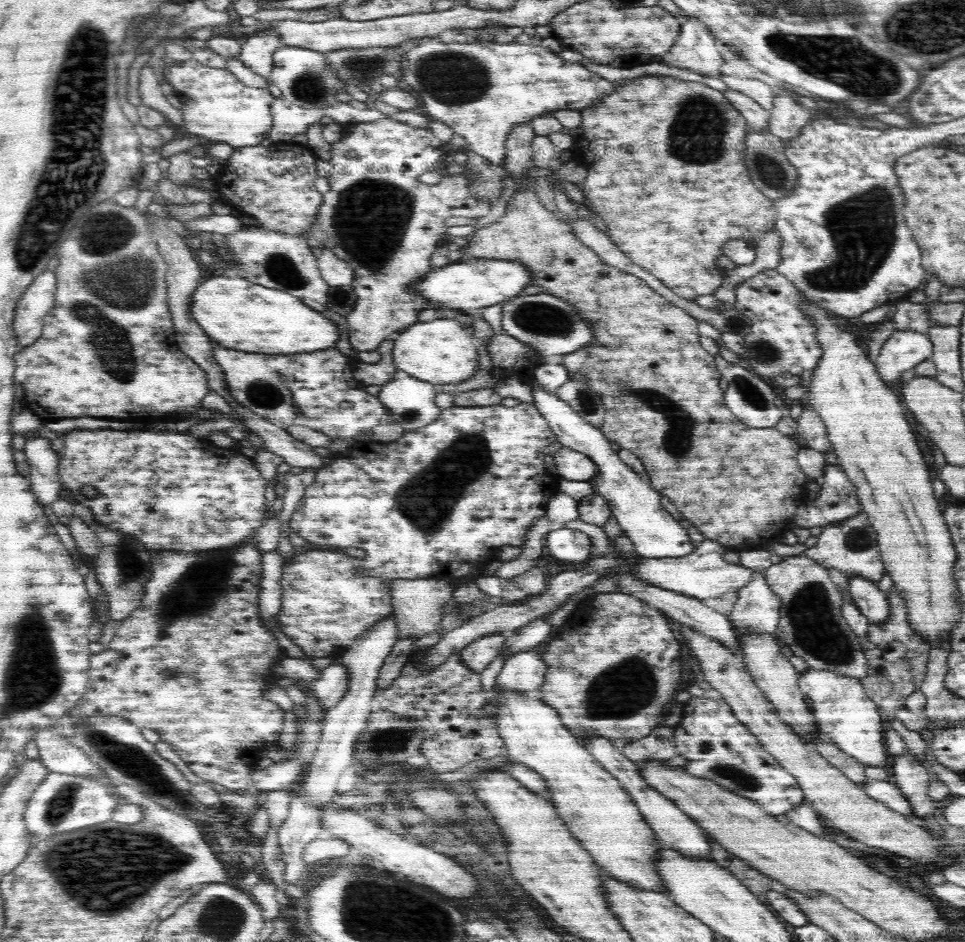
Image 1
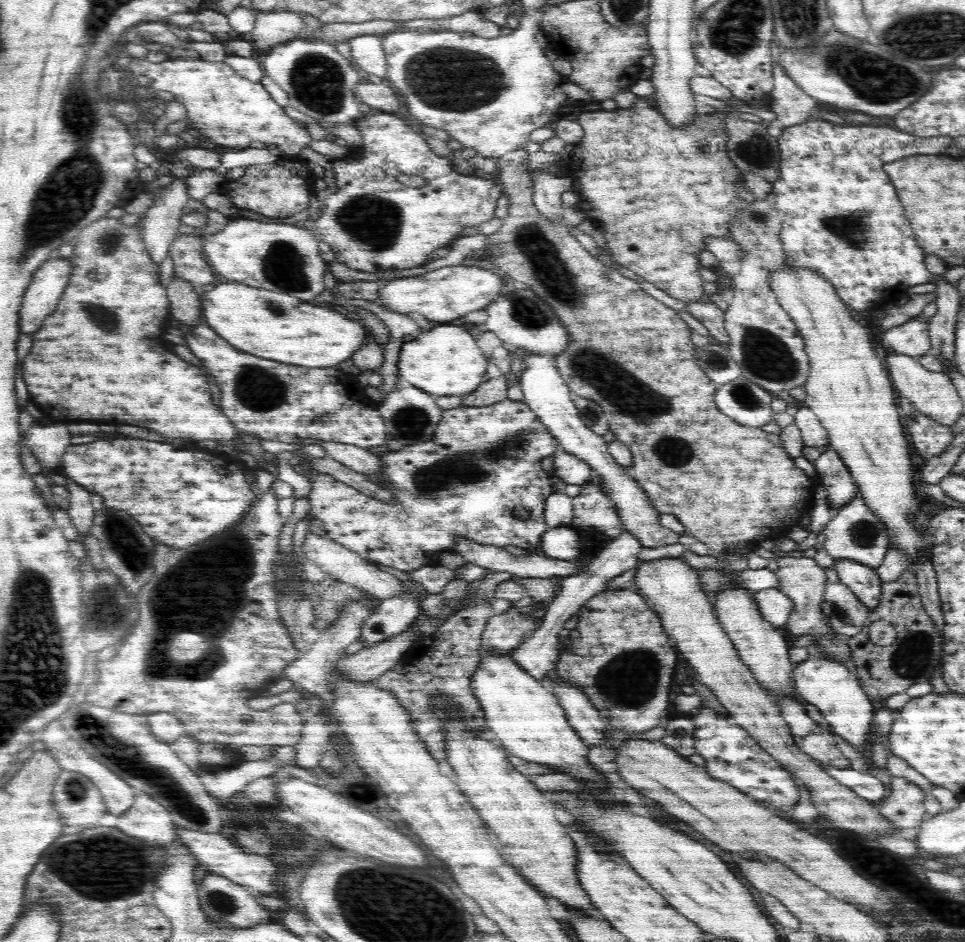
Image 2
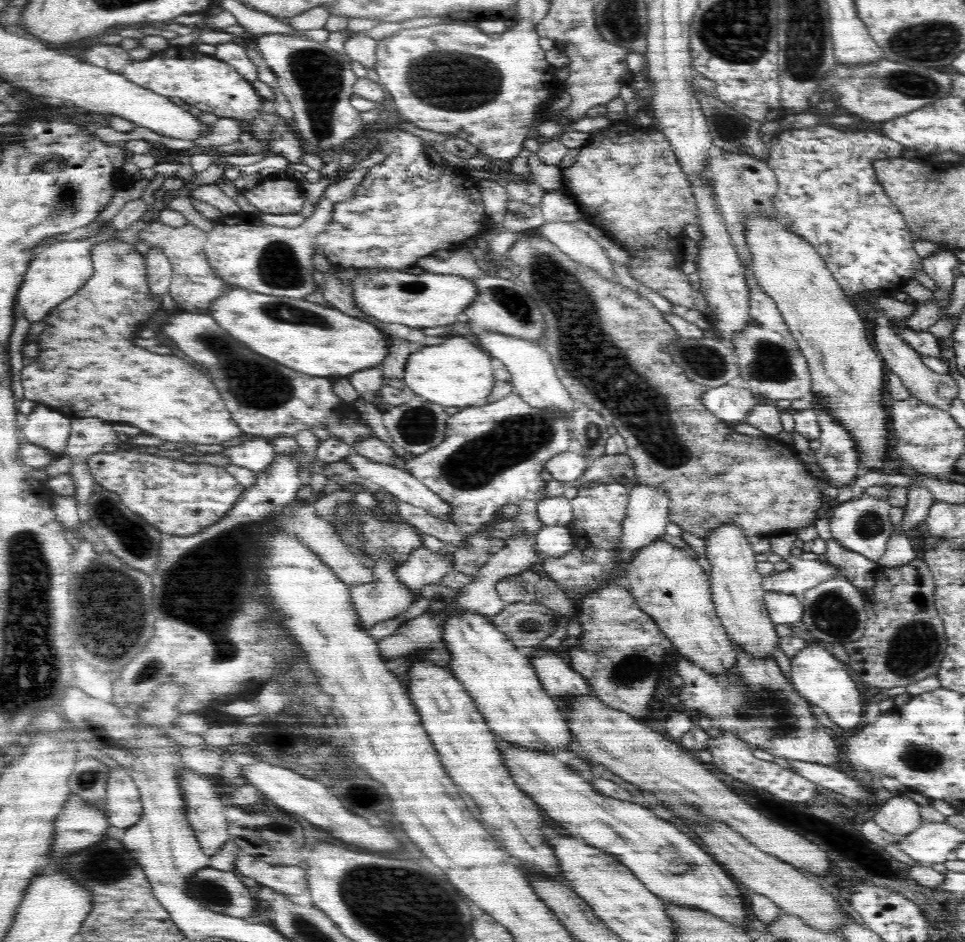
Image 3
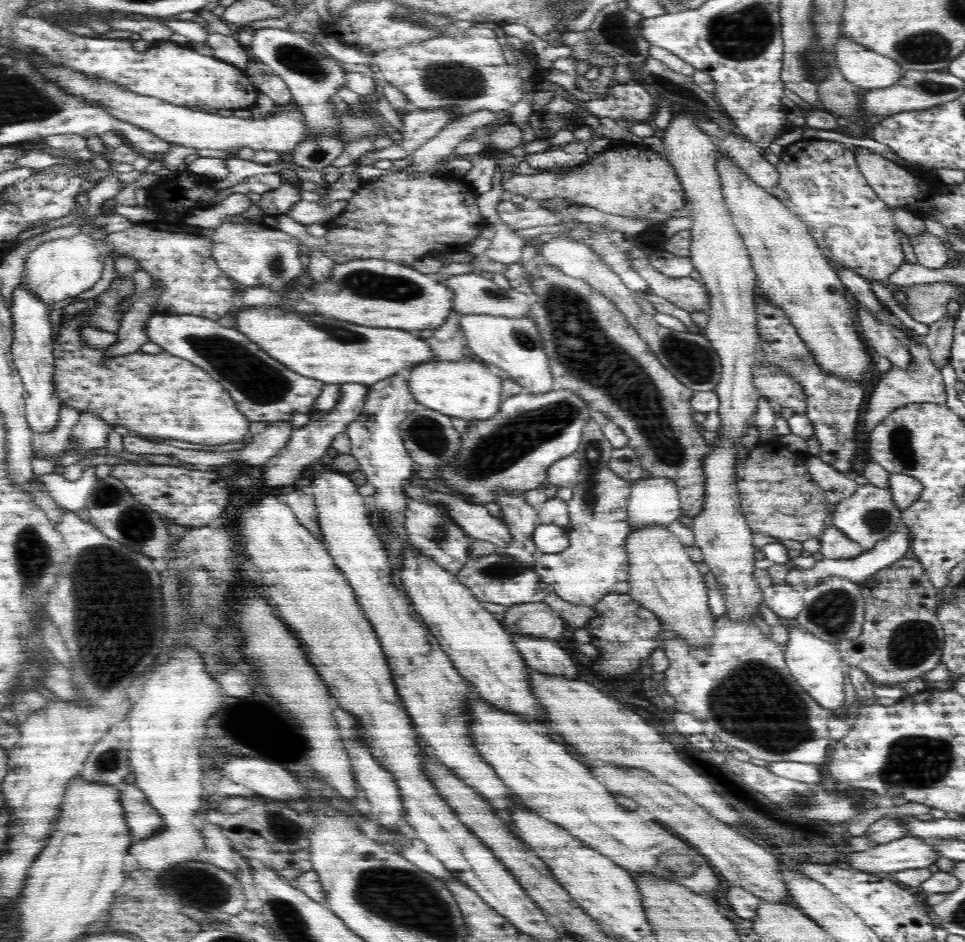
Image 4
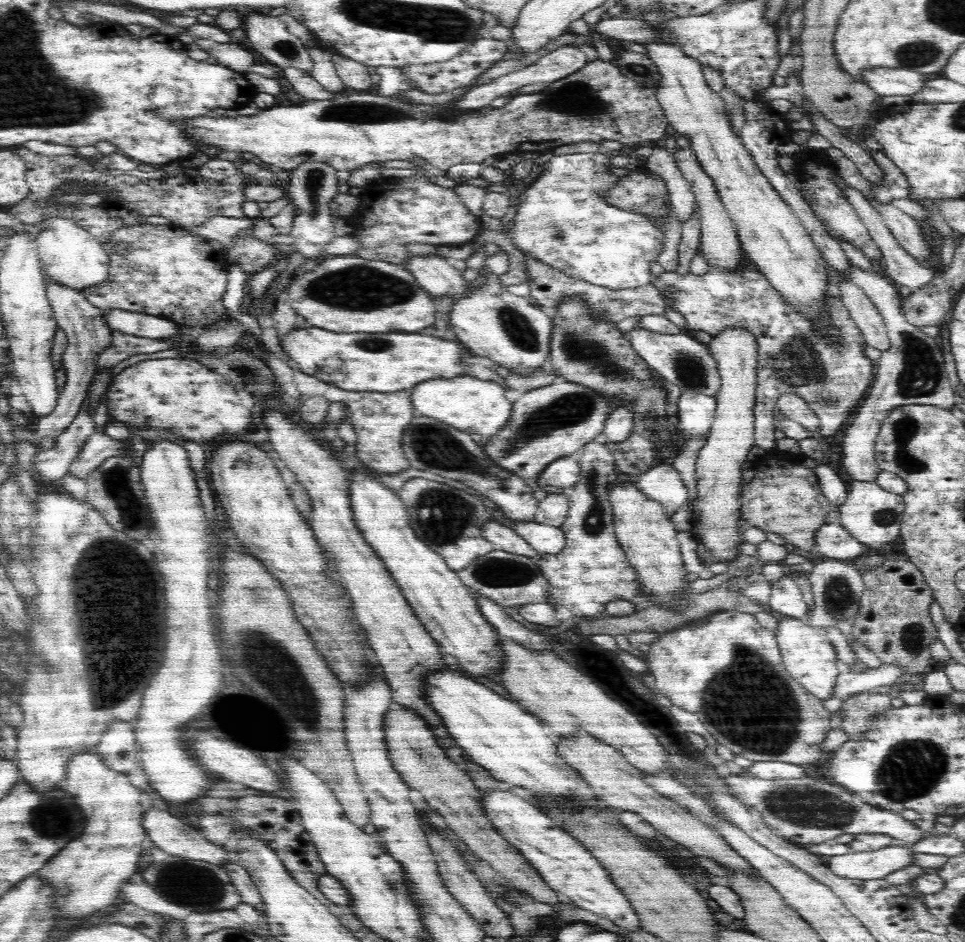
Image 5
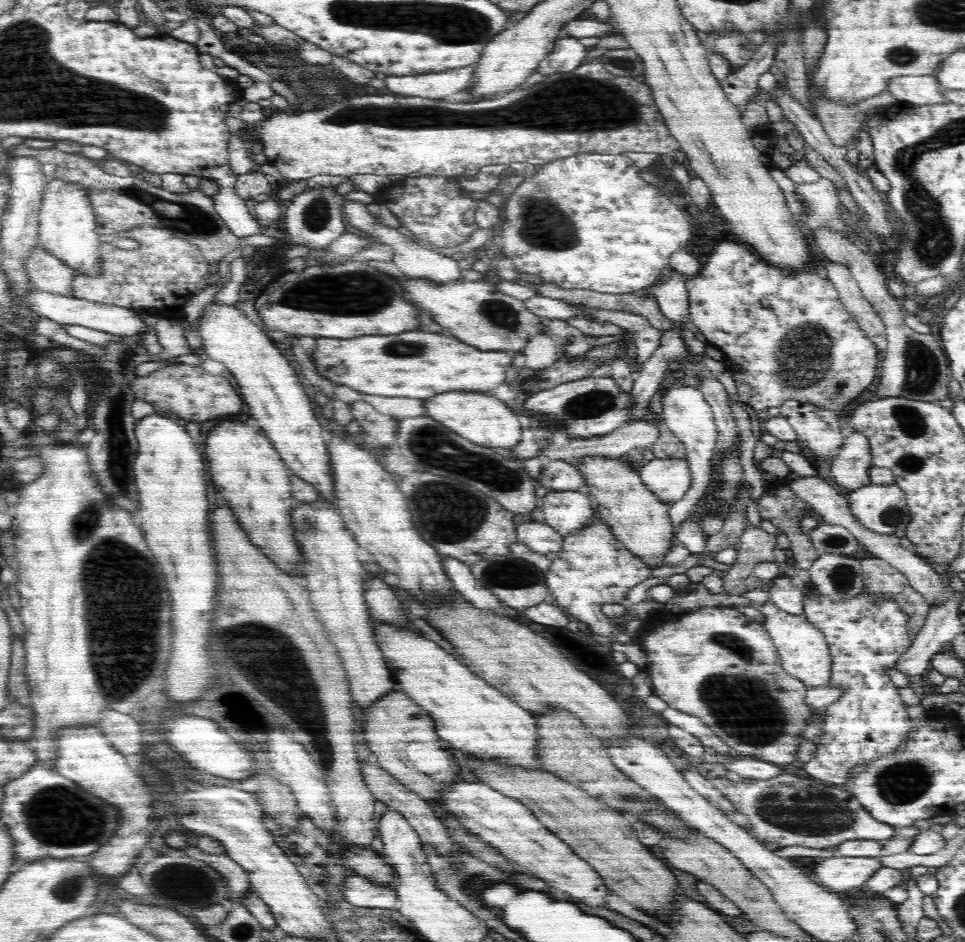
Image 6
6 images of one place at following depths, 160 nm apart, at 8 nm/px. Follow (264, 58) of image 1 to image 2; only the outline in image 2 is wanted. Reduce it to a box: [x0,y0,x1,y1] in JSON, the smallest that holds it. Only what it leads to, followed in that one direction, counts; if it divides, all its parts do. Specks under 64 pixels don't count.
[252,11,312,58]

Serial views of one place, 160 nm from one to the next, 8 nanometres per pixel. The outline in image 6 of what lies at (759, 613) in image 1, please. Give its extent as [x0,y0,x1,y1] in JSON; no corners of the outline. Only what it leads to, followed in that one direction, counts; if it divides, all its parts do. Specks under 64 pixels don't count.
[767,575,805,615]

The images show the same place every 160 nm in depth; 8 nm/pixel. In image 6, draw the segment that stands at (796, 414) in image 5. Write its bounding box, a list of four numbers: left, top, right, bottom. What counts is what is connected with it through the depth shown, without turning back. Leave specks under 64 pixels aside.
[779,399,846,460]

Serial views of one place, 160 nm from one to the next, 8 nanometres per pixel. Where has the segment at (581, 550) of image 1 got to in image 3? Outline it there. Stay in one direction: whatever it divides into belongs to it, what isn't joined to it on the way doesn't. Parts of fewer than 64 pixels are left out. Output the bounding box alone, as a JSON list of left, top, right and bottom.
[532,525,575,558]

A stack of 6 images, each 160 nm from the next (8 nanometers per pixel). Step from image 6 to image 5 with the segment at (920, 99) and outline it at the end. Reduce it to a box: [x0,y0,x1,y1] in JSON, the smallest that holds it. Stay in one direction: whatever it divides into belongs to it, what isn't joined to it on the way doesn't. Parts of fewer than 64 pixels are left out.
[862,68,929,97]

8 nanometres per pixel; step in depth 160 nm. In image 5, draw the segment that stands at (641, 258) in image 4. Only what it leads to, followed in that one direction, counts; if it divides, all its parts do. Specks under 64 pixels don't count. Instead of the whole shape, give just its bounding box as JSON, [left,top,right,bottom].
[650,263,875,448]

